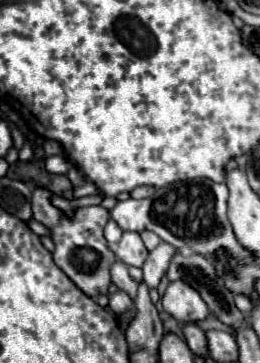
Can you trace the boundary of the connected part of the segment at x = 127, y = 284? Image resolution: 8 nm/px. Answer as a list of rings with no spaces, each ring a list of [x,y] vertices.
[[[115,264],[115,266],[113,266],[113,284],[115,284],[119,290],[127,292],[131,300],[137,298],[137,282],[129,276],[127,266],[123,266],[123,264]]]

